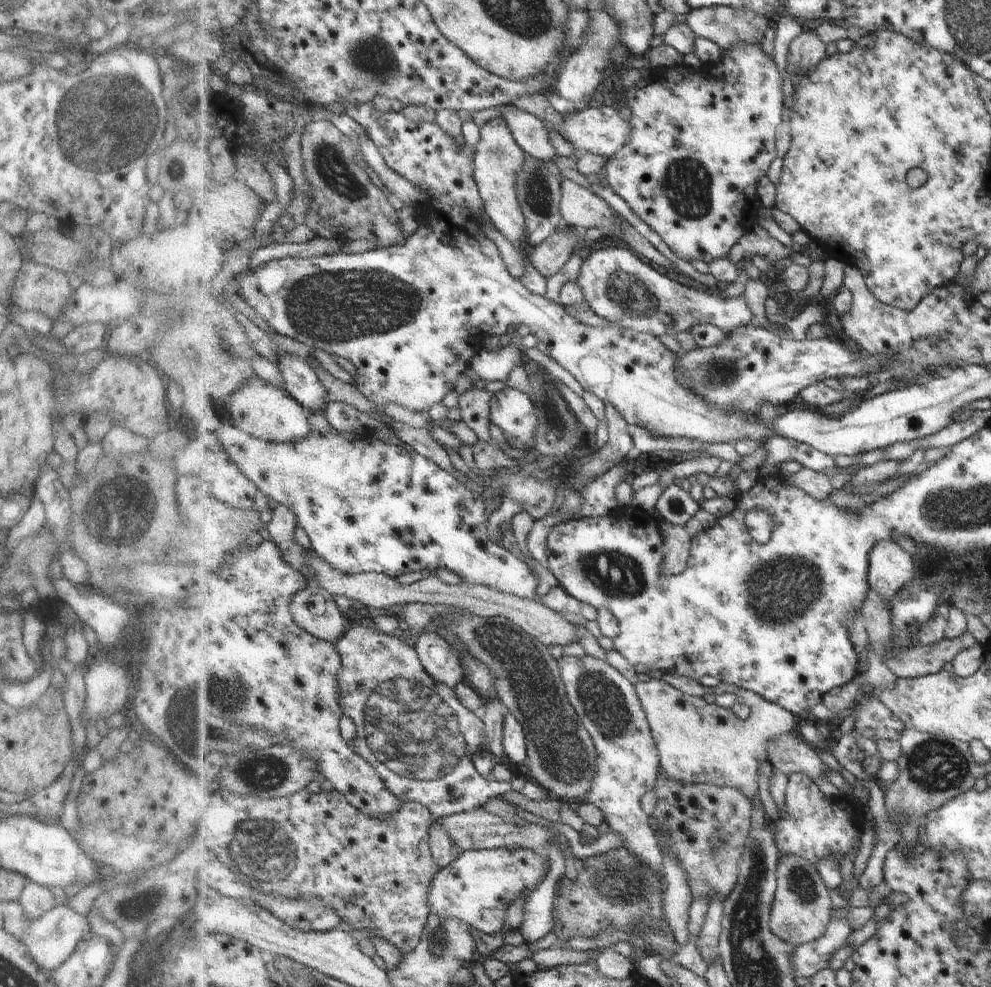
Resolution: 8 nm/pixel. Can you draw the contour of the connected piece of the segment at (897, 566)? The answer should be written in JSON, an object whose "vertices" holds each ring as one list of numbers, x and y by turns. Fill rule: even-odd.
{"vertices":[[880,542,873,546,872,563,869,564,869,583,887,602,895,597,905,584,915,580,915,562,895,542]]}

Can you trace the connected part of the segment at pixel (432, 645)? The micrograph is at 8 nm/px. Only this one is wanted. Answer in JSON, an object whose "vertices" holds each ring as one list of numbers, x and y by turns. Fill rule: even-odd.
{"vertices":[[436,630,419,633,415,648,425,670,436,682,443,682,455,689,464,680,459,652]]}

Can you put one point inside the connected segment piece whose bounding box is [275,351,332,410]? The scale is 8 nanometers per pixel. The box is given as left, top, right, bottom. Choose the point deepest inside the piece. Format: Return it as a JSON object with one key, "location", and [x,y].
{"location":[300,381]}

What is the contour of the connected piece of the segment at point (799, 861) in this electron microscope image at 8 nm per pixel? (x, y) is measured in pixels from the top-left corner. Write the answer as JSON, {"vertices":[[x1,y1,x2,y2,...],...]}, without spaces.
{"vertices":[[785,855,778,864,776,899,772,905,772,923,770,928,781,940,801,946,819,940,828,932,832,923,833,906,824,878,812,863,801,856]]}

